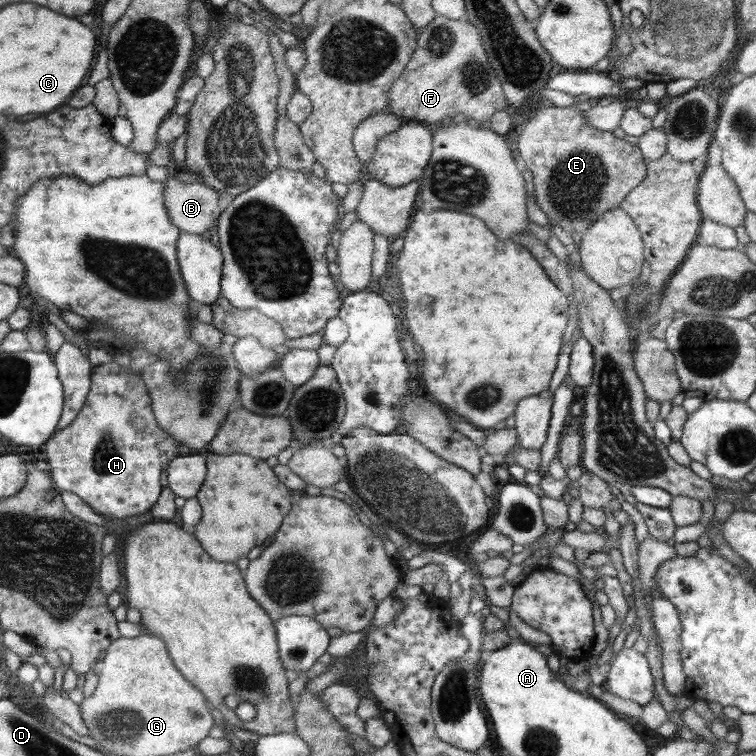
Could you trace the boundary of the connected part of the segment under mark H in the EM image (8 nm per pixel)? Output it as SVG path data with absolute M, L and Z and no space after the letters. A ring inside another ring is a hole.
M116 362L94 366L91 386L84 406L70 425L57 430L46 442L46 462L58 492L74 492L98 514L124 519L146 514L156 504L162 484L160 476L167 464L178 456L180 442L166 434L155 422L151 398L144 380Z

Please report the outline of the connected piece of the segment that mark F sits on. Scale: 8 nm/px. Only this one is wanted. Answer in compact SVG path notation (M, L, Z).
M436 15L436 18L424 26L417 36L417 45L400 77L390 86L390 110L402 120L414 120L424 125L440 125L450 121L457 114L465 114L466 118L486 121L495 112L503 110L507 105L502 85L488 60L488 54L482 46L478 28L470 22L452 20Z

